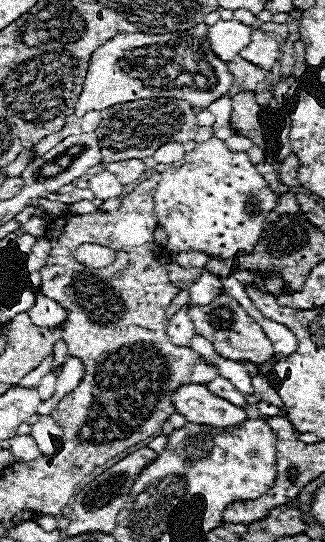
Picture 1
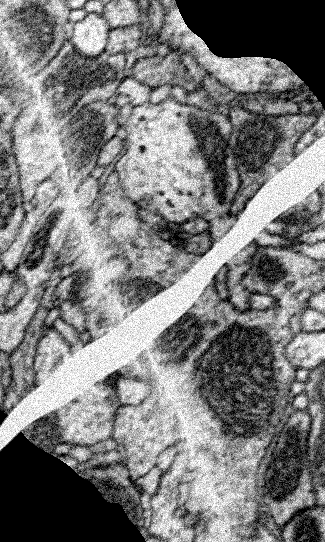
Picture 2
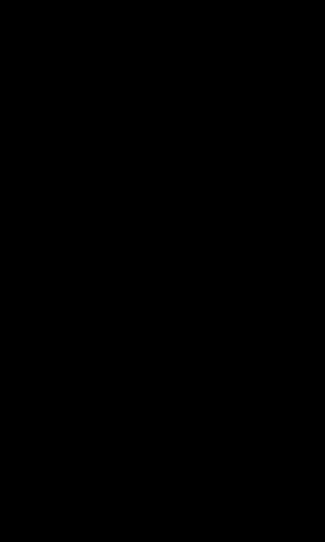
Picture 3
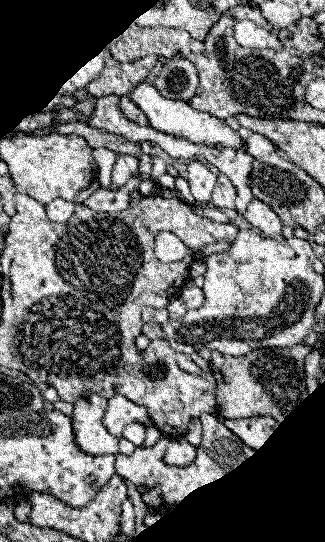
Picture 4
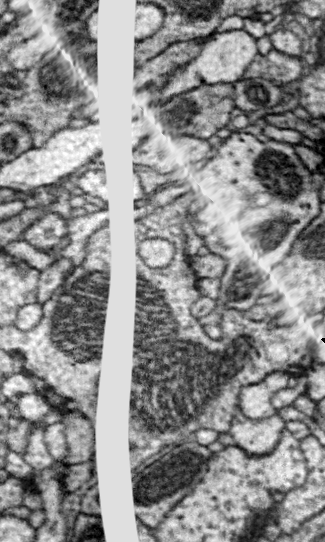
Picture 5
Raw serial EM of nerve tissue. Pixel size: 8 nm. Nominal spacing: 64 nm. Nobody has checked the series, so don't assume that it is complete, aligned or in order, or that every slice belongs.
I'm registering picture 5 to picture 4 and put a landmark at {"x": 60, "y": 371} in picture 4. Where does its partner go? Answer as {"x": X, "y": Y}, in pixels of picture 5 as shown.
{"x": 189, "y": 415}

